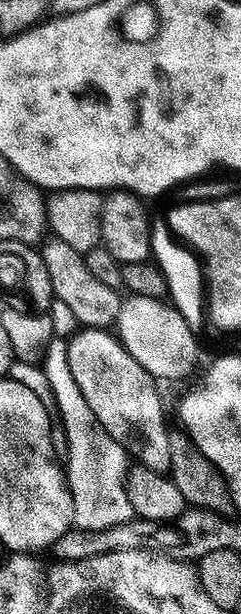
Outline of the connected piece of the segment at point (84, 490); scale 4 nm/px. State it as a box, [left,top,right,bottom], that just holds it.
[40,337,136,530]

